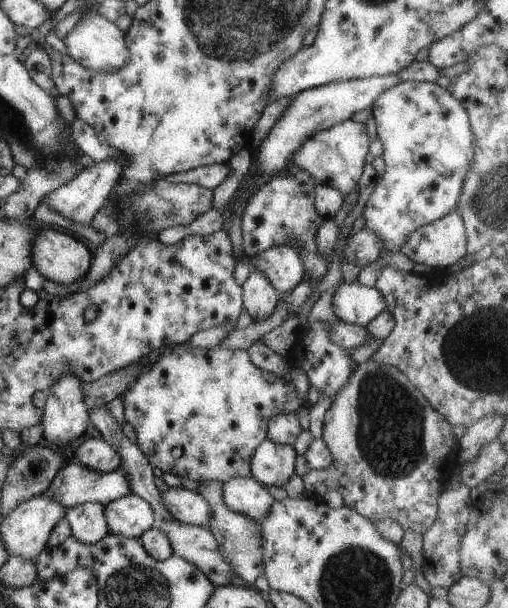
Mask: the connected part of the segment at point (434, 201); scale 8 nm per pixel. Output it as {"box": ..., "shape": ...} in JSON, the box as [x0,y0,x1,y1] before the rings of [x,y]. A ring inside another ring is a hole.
{"box":[361,82,474,260],"shape":[[[398,82],[381,92],[373,100],[370,109],[376,124],[376,138],[383,147],[384,168],[383,175],[379,178],[383,182],[375,184],[364,204],[361,216],[364,219],[363,229],[373,232],[373,236],[377,236],[377,242],[383,244],[379,258],[382,260],[397,252],[411,232],[455,210],[465,172],[469,170],[469,164],[473,160],[474,138],[467,112],[446,91],[443,82]]]}

